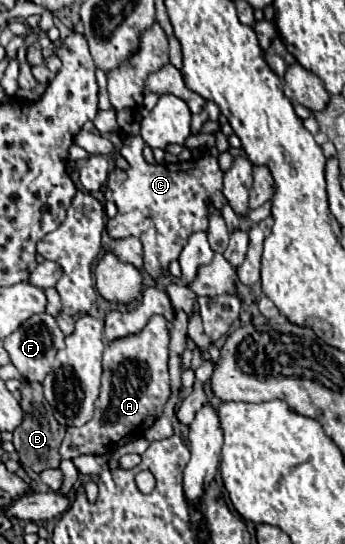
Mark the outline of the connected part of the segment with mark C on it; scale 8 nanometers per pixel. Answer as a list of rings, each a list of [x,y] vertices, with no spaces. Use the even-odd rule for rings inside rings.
[[[132,135],[124,139],[122,157],[130,163],[128,171],[114,169],[108,177],[104,195],[108,201],[114,201],[118,207],[116,217],[108,219],[108,233],[112,239],[120,237],[140,237],[144,245],[144,269],[156,279],[162,269],[168,269],[168,263],[172,259],[178,259],[182,247],[186,245],[188,237],[194,231],[206,231],[208,229],[208,205],[214,205],[216,209],[222,209],[226,203],[226,197],[222,195],[222,171],[218,167],[218,161],[214,157],[200,157],[196,161],[186,163],[174,163],[174,165],[148,165],[143,157],[145,143],[140,135]]]

